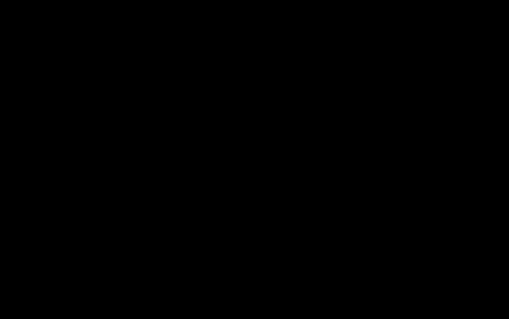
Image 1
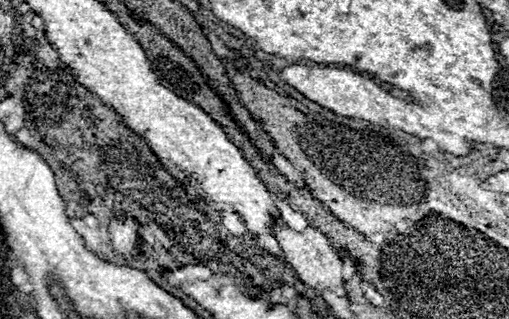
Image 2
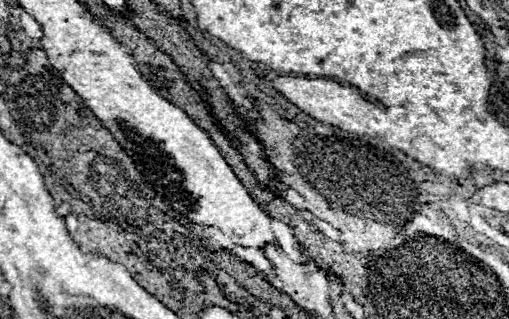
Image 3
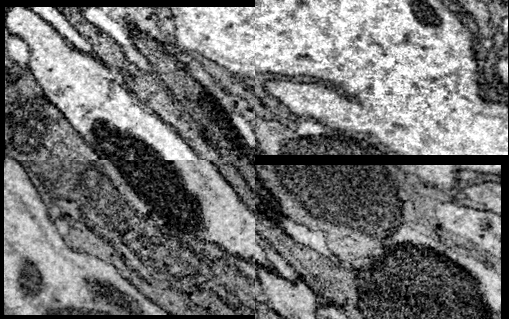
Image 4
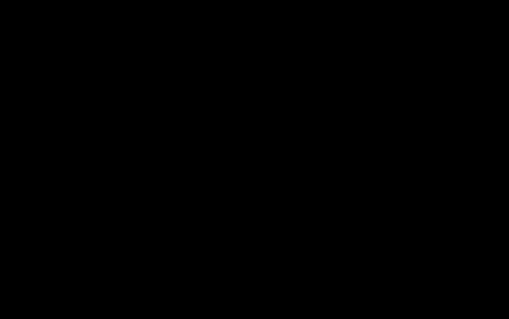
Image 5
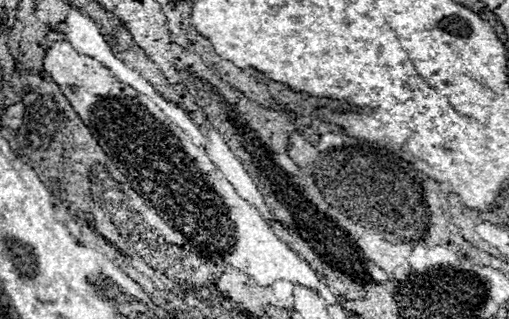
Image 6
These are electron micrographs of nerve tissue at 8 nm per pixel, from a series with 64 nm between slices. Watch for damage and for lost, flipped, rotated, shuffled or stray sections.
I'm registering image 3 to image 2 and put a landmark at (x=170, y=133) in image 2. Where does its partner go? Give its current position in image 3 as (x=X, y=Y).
(x=155, y=138)

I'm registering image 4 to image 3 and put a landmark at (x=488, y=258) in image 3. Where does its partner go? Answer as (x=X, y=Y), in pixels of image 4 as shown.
(x=467, y=256)

